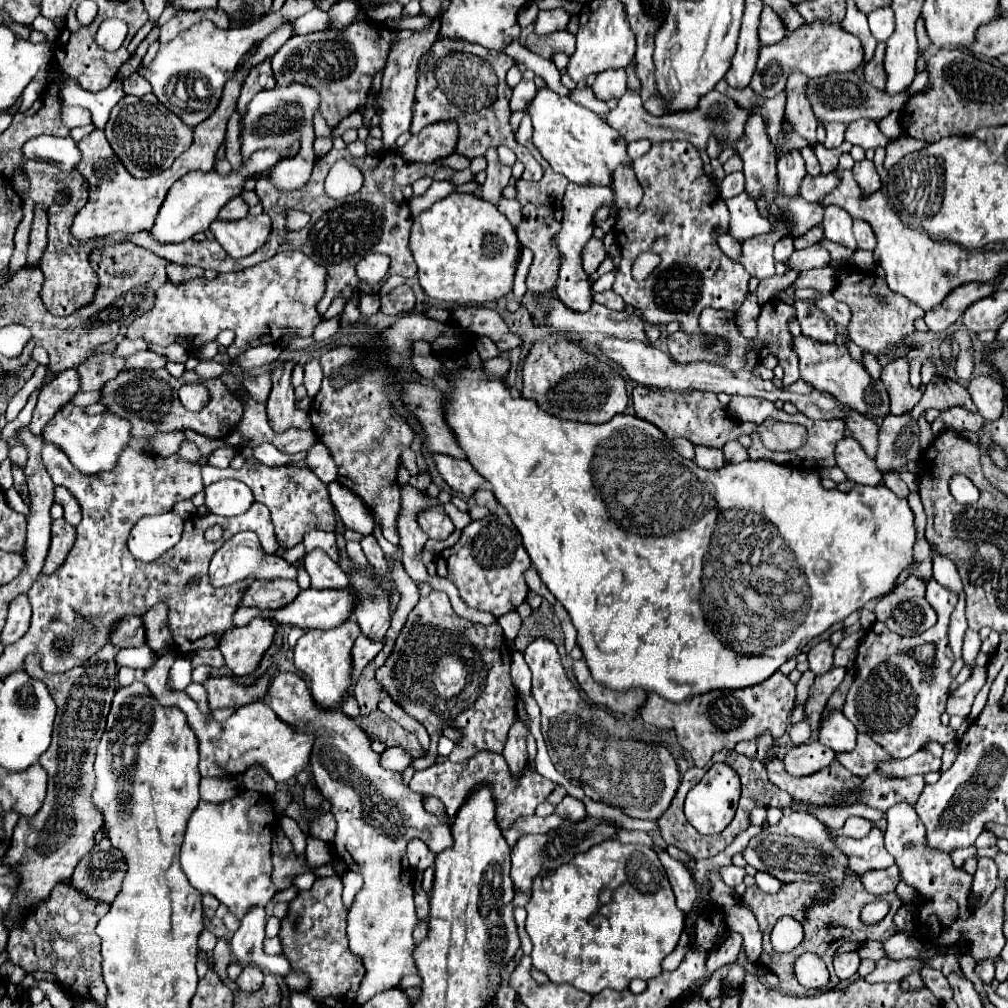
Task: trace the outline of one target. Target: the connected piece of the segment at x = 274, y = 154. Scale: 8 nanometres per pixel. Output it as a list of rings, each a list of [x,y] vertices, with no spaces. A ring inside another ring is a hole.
[[[260,149],[250,157],[248,163],[244,163],[244,167],[238,173],[230,173],[230,177],[222,177],[216,171],[210,171],[210,173],[192,171],[190,175],[184,175],[182,179],[178,179],[170,187],[170,191],[168,191],[168,195],[166,195],[166,199],[164,199],[158,215],[156,215],[154,227],[150,229],[152,239],[160,245],[168,245],[168,243],[178,243],[182,239],[190,239],[198,231],[206,231],[208,225],[218,217],[218,211],[230,201],[230,197],[240,193],[244,179],[256,177],[256,173],[264,173],[280,157],[284,157],[284,155],[278,153],[278,151]]]

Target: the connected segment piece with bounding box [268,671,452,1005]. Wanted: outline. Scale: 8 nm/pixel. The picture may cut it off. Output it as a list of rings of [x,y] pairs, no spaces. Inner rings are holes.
[[[278,673],[270,683],[268,701],[282,721],[298,731],[316,735],[318,743],[314,743],[310,765],[322,797],[332,803],[332,813],[338,823],[334,849],[338,859],[364,879],[364,887],[348,909],[350,951],[360,955],[366,967],[356,999],[356,1003],[362,1005],[376,993],[398,987],[402,977],[418,975],[418,967],[414,965],[412,931],[420,919],[414,907],[406,845],[410,839],[418,837],[428,847],[444,851],[452,845],[450,825],[426,813],[422,797],[404,785],[400,773],[378,765],[378,753],[370,749],[370,739],[354,719],[340,709],[318,707],[310,695],[308,683],[298,673]]]

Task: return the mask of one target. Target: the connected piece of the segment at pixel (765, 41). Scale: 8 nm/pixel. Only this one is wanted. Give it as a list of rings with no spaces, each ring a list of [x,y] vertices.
[[[770,7],[762,9],[762,23],[758,27],[758,35],[760,35],[760,43],[762,45],[774,45],[778,43],[784,35],[786,35],[786,23],[782,21],[782,17],[772,11]]]

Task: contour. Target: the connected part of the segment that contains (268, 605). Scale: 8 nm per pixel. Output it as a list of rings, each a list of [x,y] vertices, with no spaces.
[[[274,579],[274,581],[254,581],[242,595],[240,607],[258,607],[260,611],[282,609],[292,603],[300,593],[296,581]]]

